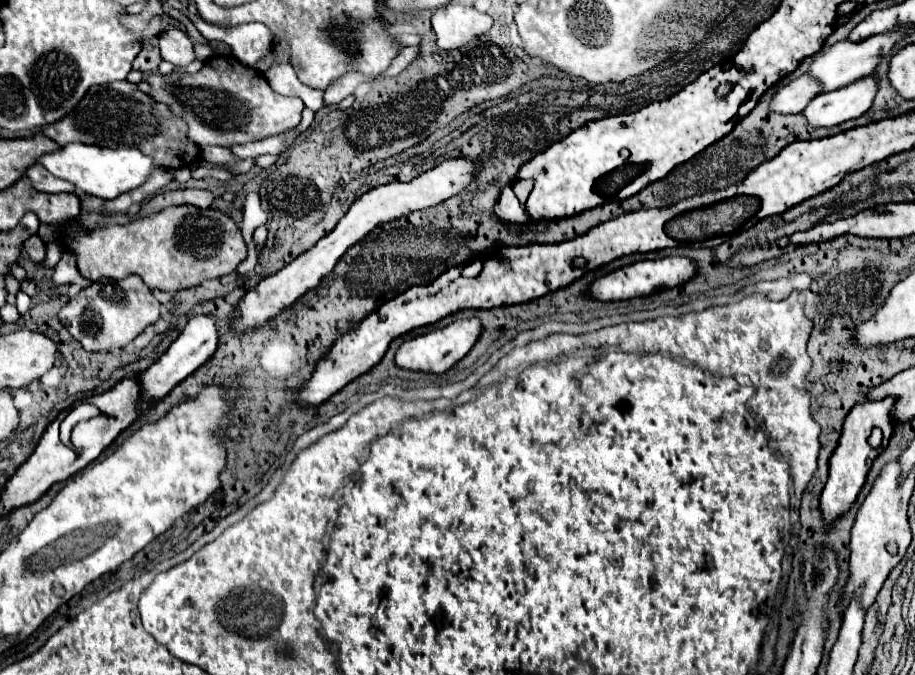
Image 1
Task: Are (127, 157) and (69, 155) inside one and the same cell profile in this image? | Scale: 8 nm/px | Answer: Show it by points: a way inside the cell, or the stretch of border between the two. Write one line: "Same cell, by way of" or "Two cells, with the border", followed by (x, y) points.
Same cell, by way of (101, 162)

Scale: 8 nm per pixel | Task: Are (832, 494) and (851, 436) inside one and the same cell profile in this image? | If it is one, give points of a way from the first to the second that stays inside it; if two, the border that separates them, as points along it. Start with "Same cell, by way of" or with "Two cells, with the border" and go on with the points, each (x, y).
Same cell, by way of (842, 465)

